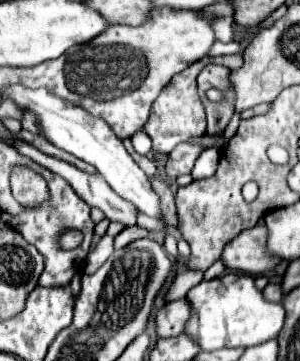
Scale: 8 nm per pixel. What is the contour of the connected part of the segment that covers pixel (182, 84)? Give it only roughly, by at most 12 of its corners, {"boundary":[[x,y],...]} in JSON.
{"boundary":[[242,56],[197,61],[153,103],[145,131],[157,153],[205,133],[197,75],[209,63],[241,67]]}

